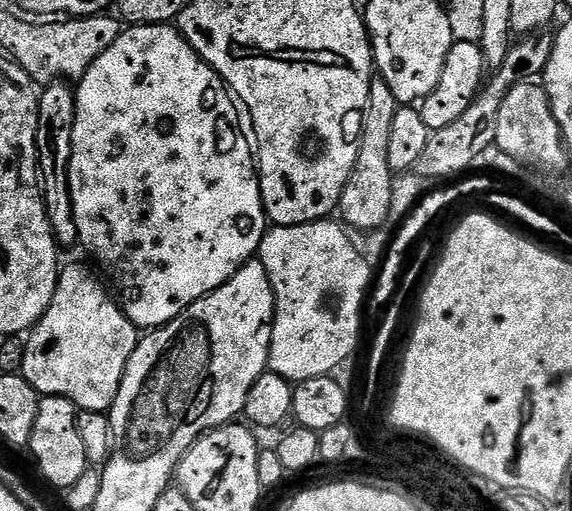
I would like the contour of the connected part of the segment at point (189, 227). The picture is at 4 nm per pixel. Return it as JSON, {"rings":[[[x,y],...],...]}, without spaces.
{"rings":[[[132,24],[121,29],[118,40],[102,51],[98,60],[94,60],[94,64],[90,64],[87,72],[78,79],[75,91],[76,115],[68,179],[70,196],[74,200],[74,220],[78,224],[78,242],[96,257],[97,264],[112,277],[117,290],[115,293],[128,319],[141,331],[151,332],[177,318],[186,308],[190,308],[190,304],[202,300],[229,282],[245,262],[257,257],[260,241],[264,239],[264,232],[269,229],[270,223],[260,195],[260,175],[254,146],[246,130],[244,135],[240,127],[241,111],[224,81],[172,24]]]}

